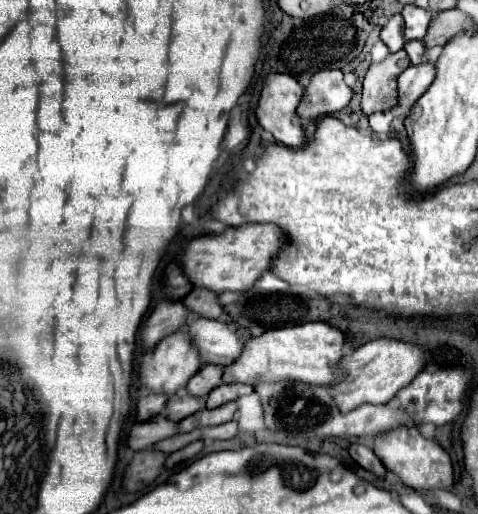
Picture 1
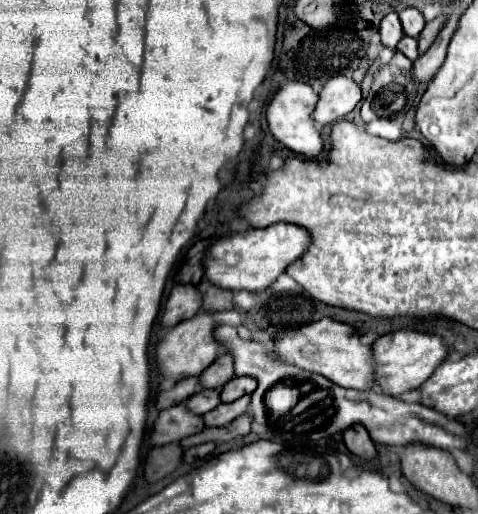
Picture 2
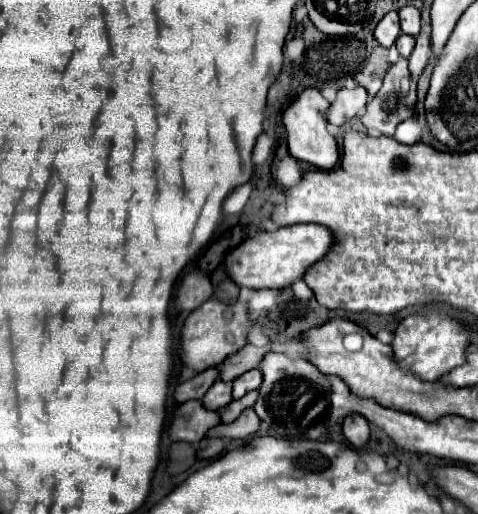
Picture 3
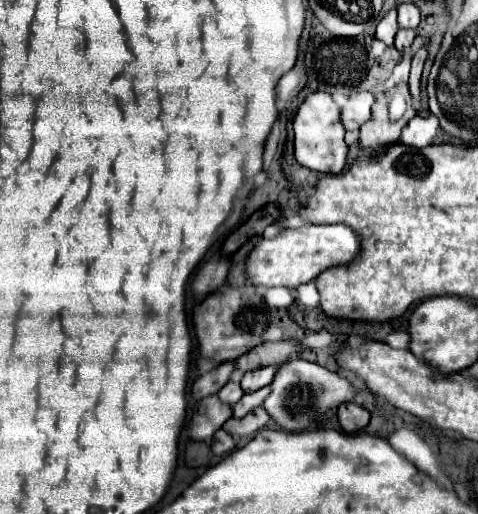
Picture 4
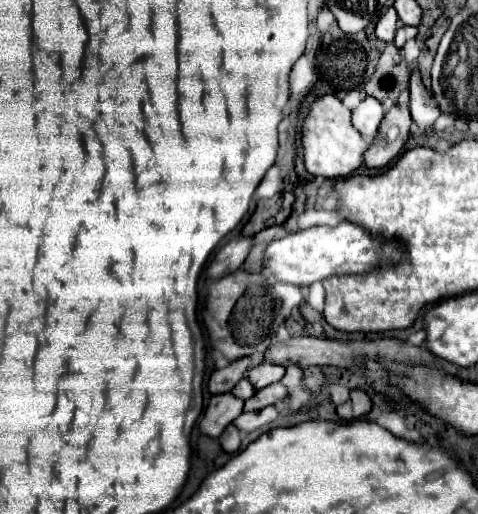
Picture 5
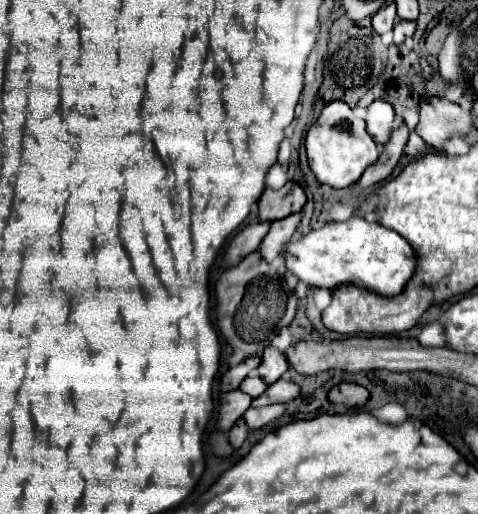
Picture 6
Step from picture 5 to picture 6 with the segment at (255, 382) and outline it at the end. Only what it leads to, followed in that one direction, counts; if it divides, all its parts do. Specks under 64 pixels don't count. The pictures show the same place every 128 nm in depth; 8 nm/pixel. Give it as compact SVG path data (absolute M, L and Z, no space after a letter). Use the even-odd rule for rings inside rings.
M268 346L264 350L264 358L262 358L262 364L258 366L258 374L260 378L264 378L268 384L276 382L278 378L282 378L282 374L288 370L288 358L282 350L274 348L274 346Z

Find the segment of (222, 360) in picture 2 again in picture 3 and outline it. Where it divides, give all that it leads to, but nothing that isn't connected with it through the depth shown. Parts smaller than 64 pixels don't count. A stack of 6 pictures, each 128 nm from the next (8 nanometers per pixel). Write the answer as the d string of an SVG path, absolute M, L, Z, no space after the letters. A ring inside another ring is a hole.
M270 344L268 346L244 346L242 350L238 350L236 354L228 356L228 360L224 360L222 368L220 368L220 378L222 380L236 380L238 376L242 376L244 372L252 370L252 368L258 368L262 356L266 356L266 352L270 352Z

